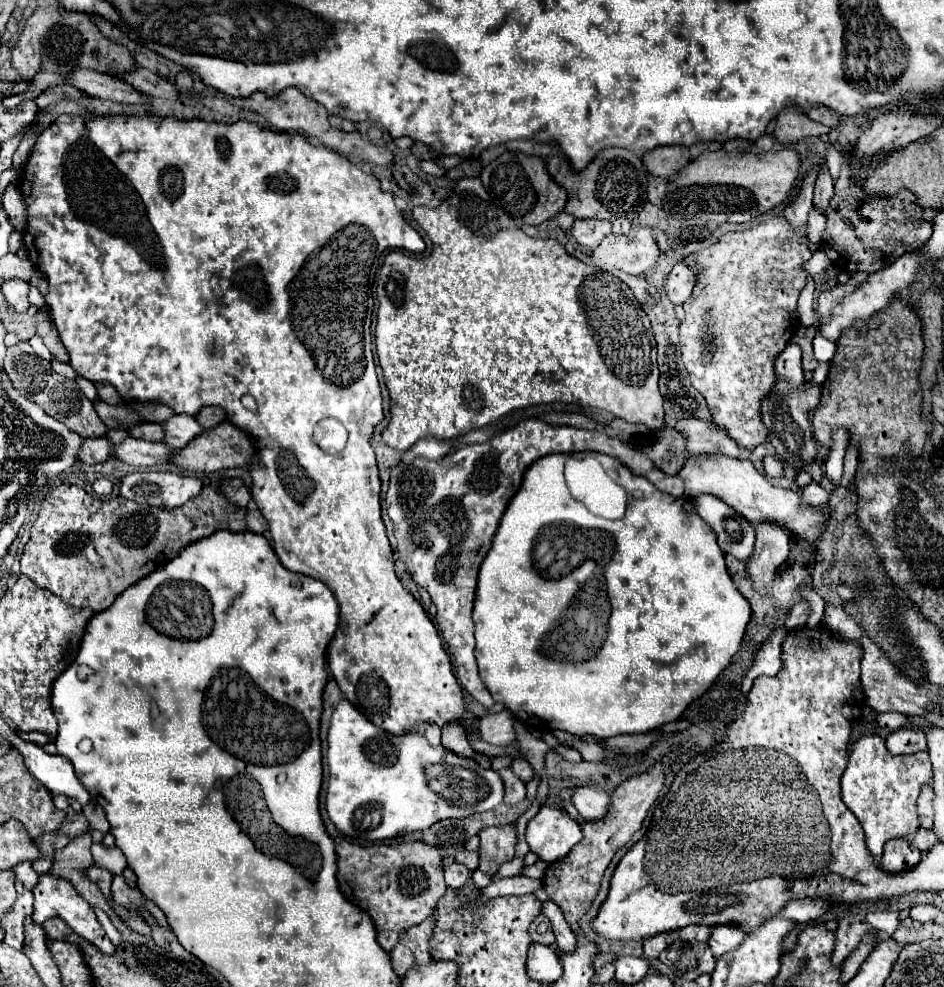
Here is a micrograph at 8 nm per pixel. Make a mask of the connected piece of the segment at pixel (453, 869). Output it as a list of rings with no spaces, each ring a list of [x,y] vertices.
[[[452,863],[452,865],[448,865],[446,871],[444,871],[446,885],[448,885],[448,887],[454,887],[454,889],[464,887],[464,883],[470,879],[470,875],[472,875],[472,873],[470,873],[464,865],[460,865],[460,863]]]

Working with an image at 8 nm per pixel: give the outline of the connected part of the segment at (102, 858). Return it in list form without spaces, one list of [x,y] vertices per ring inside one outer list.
[[[102,843],[92,845],[94,863],[102,869],[108,869],[112,875],[120,875],[126,867],[126,857],[118,847],[104,847]]]

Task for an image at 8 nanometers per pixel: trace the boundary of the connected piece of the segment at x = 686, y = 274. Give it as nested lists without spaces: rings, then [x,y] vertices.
[[[678,263],[666,281],[666,291],[668,291],[670,301],[676,305],[684,303],[692,295],[692,287],[696,285],[696,277],[698,277],[696,269],[692,269],[686,263]]]

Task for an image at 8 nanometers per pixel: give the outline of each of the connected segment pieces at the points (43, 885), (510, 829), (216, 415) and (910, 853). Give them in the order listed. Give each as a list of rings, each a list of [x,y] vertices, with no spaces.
[[[44,873],[44,875],[40,875],[40,879],[38,879],[36,887],[32,889],[32,893],[34,893],[34,913],[32,913],[34,923],[40,923],[40,925],[42,925],[42,923],[44,923],[46,919],[50,919],[50,917],[60,917],[60,919],[64,919],[80,937],[92,941],[100,951],[104,951],[104,953],[108,953],[108,955],[112,955],[112,953],[116,951],[116,947],[114,947],[114,945],[110,943],[110,939],[106,937],[102,925],[98,923],[94,909],[76,893],[76,889],[72,887],[70,881],[66,881],[66,879],[62,879],[62,877],[54,877],[54,875],[50,875],[50,873]]]
[[[500,825],[500,827],[486,827],[478,833],[480,837],[480,871],[496,873],[502,863],[514,857],[516,847],[516,825]]]
[[[204,407],[198,411],[196,415],[196,421],[206,427],[206,429],[212,429],[216,427],[218,423],[222,423],[226,419],[226,413],[220,409],[220,407]]]
[[[892,839],[884,845],[880,869],[886,873],[902,873],[912,869],[920,861],[922,853],[906,839]]]

